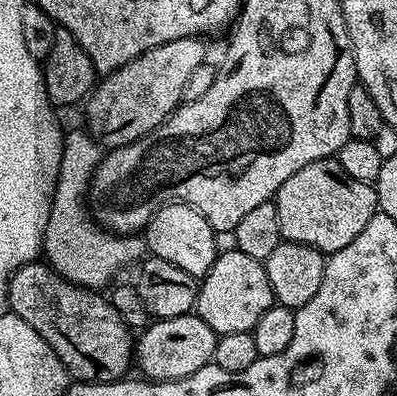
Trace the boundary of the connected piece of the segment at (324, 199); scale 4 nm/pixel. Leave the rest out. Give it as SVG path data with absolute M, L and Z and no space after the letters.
M337 158L308 162L304 170L296 170L296 174L280 186L276 203L283 240L312 246L323 254L344 250L379 211L374 185L356 182L356 178L344 174L344 166L340 166Z

